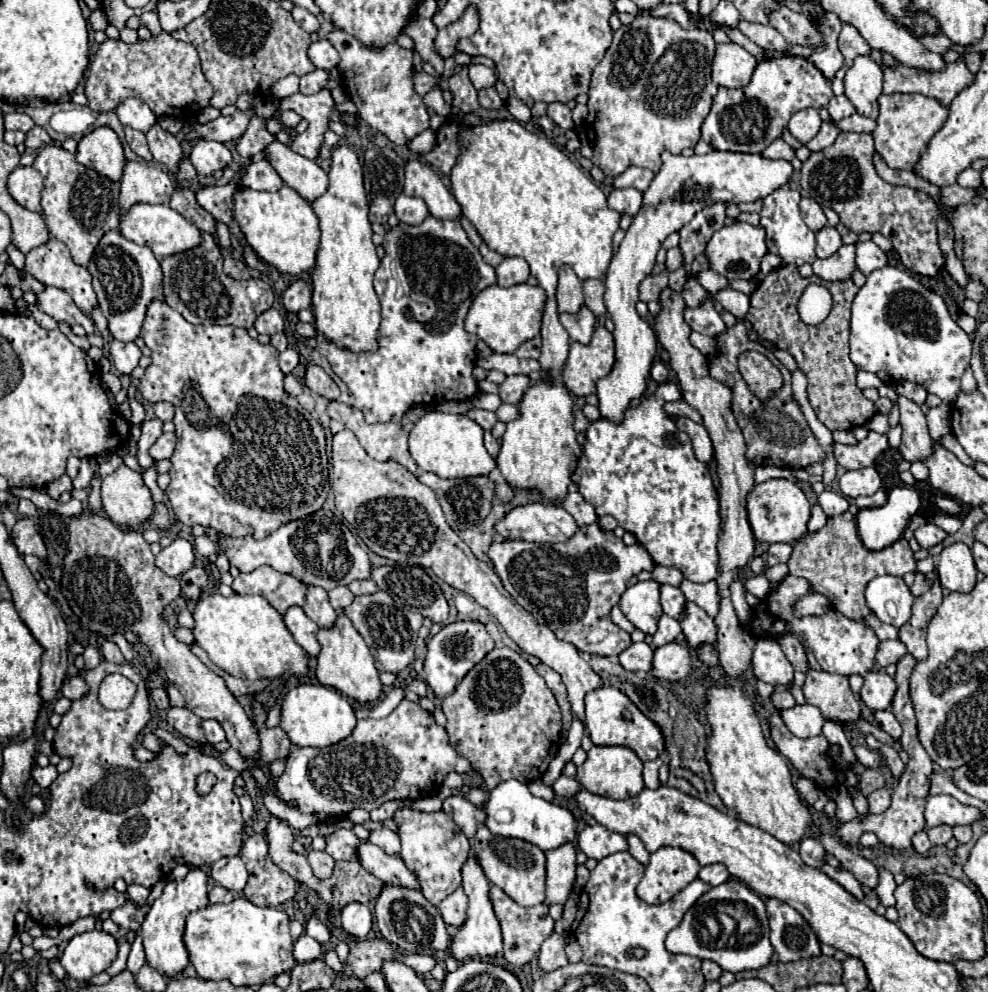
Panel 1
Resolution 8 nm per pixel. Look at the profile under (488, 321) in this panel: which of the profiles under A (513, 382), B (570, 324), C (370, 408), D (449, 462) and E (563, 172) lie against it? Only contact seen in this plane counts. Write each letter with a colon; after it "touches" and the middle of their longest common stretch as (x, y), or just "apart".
A: apart
B: apart
C: touches (469, 308)
D: apart
E: touches (543, 308)

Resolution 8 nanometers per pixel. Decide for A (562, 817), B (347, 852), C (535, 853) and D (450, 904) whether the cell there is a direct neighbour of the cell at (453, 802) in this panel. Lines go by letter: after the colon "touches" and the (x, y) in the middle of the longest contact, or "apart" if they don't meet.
A: touches (484, 815)
B: apart
C: touches (475, 832)
D: apart

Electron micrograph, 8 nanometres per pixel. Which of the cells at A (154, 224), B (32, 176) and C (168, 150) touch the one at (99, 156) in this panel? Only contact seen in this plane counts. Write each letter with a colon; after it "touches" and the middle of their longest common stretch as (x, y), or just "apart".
A: apart
B: apart
C: apart

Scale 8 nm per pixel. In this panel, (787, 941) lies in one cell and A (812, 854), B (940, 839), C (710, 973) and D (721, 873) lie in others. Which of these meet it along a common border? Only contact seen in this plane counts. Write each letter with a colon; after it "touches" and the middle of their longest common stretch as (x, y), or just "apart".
A: apart
B: apart
C: apart
D: apart

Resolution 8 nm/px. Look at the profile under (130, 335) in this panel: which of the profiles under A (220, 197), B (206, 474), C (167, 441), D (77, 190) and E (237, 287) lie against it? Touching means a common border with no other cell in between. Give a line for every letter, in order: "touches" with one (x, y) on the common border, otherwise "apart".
A: apart
B: touches (145, 314)
C: apart
D: touches (98, 243)
E: touches (162, 278)

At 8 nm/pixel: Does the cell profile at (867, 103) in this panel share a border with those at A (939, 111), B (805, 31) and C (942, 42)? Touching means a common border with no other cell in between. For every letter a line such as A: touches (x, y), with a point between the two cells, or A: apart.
A: touches (878, 106)
B: apart
C: apart

